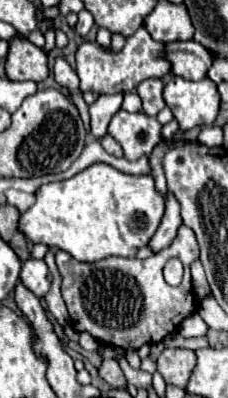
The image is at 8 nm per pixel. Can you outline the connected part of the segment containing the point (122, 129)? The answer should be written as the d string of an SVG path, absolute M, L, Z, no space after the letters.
M119 110L109 122L109 134L121 144L127 160L139 160L141 156L147 156L155 148L155 144L161 142L161 124L155 118L145 116L143 112L131 114L131 112Z

